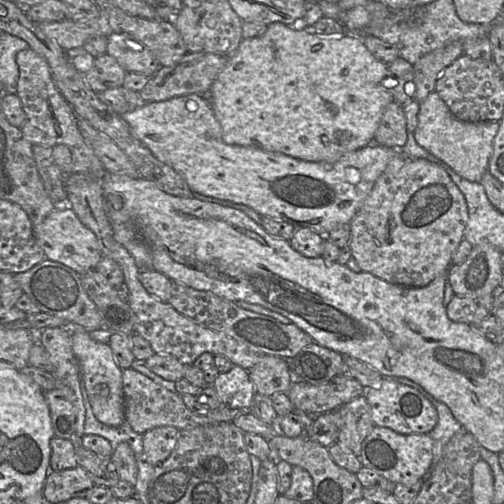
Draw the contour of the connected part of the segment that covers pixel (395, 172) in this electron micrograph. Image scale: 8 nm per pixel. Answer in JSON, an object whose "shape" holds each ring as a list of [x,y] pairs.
{"shape":[[[397,152],[349,222],[348,246],[361,271],[397,285],[424,287],[440,274],[447,273],[452,257],[464,239],[467,222],[465,197],[448,173],[426,159],[411,159]]]}

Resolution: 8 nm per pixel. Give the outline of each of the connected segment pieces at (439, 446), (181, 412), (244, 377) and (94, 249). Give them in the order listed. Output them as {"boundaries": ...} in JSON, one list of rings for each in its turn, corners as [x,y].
{"boundaries":[[[[383,377],[383,378],[393,378],[399,383],[408,385],[418,390],[425,398],[427,398],[432,403],[432,405],[435,407],[437,411],[438,421],[434,426],[434,428],[429,433],[427,433],[433,442],[433,457],[428,471],[422,478],[422,480],[425,481],[430,476],[436,464],[438,463],[446,443],[456,432],[458,432],[460,429],[463,429],[463,427],[455,419],[451,410],[446,404],[436,400],[425,388],[423,388],[418,383],[405,377]]],[[[132,368],[122,371],[122,388],[125,422],[141,435],[162,426],[172,426],[178,430],[183,430],[210,424],[207,415],[193,414],[184,405],[181,395],[167,390]]],[[[235,365],[228,372],[220,373],[212,387],[222,406],[232,409],[249,409],[256,393],[248,371]]],[[[56,205],[39,225],[33,227],[33,233],[46,259],[61,263],[79,275],[95,269],[103,255],[96,235],[80,221],[69,205]]]]}

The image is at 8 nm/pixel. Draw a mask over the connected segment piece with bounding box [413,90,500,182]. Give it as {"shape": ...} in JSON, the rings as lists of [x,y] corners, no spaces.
{"shape":[[[434,90],[419,102],[418,124],[413,131],[416,142],[445,162],[459,176],[470,182],[481,182],[493,153],[493,141],[499,130],[498,121],[465,122],[453,115]]]}

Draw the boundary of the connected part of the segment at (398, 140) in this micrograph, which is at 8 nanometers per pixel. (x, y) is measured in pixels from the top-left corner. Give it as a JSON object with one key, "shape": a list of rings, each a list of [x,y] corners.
{"shape":[[[389,103],[374,136],[375,143],[392,149],[401,149],[407,141],[406,117],[403,106]]]}

